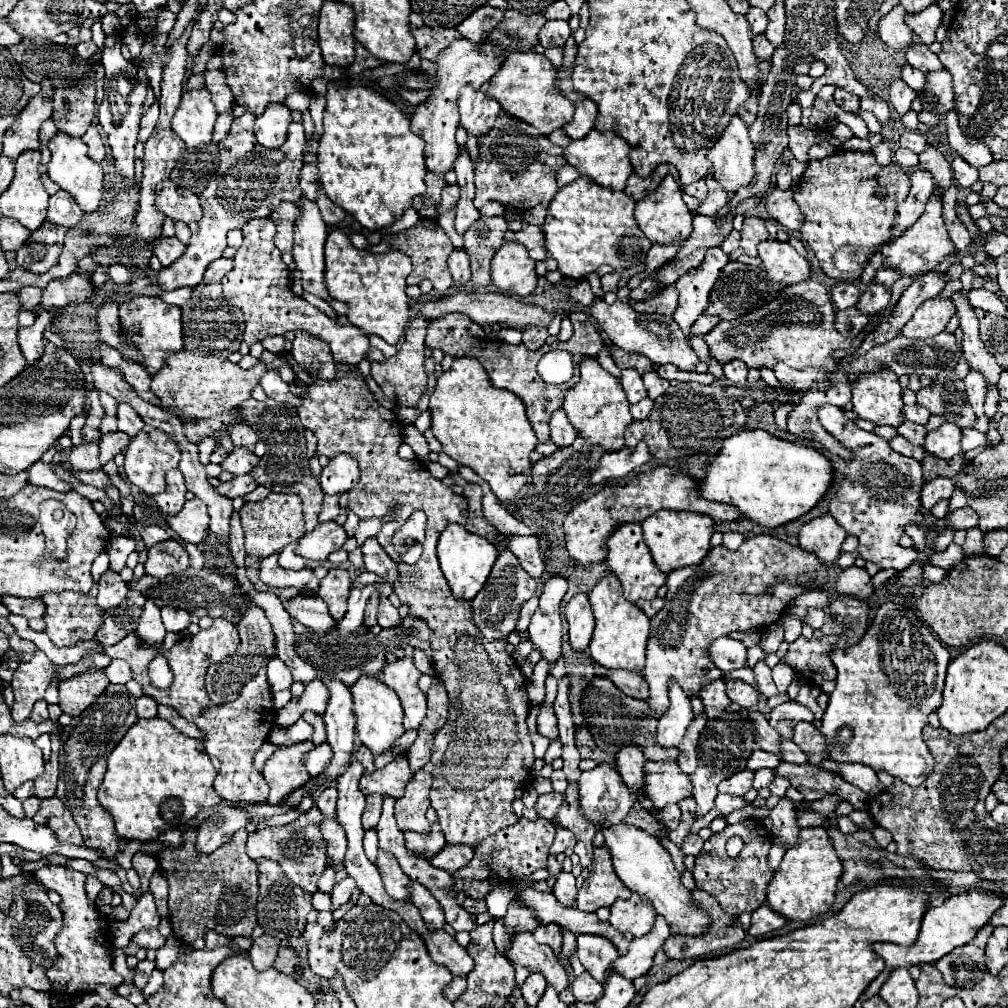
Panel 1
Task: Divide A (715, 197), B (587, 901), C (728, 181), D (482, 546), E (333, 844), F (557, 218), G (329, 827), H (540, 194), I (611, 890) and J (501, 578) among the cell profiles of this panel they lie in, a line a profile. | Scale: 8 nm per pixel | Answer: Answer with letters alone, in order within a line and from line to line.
A
B I
C
D
E G
F
H
J

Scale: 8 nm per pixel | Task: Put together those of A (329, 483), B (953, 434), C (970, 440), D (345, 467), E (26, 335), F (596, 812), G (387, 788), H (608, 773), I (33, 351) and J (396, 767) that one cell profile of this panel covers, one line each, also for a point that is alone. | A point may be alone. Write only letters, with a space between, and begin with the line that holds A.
A D
B
C
E I
F H
G J

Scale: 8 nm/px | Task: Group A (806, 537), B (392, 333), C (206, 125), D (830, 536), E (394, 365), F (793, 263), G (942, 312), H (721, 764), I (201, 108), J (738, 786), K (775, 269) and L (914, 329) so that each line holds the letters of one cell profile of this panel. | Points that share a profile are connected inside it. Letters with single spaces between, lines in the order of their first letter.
A D
B
C I
E
F K
G L
H
J

